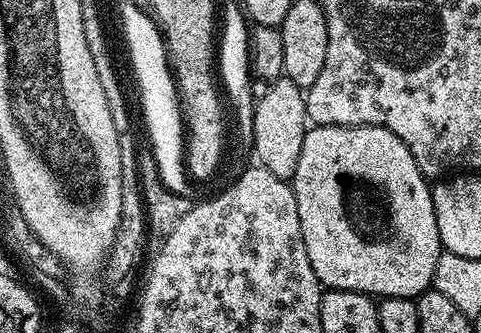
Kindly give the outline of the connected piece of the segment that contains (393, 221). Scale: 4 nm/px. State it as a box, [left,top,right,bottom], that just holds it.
[292,125,444,298]

